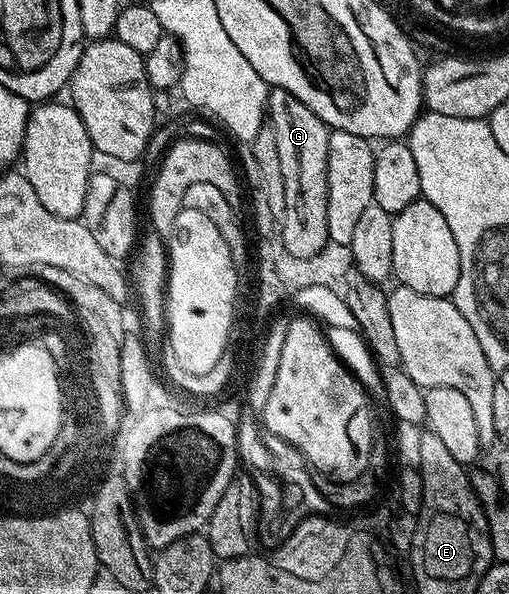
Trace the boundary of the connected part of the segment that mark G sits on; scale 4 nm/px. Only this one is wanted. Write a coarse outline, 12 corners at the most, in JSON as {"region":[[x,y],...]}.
{"region":[[271,89],[268,124],[284,176],[282,246],[312,258],[330,242],[330,127]]}

